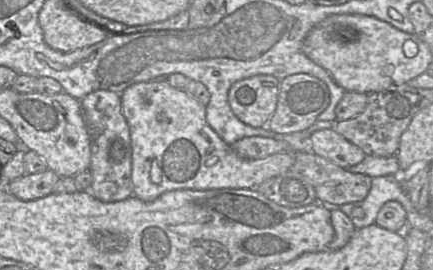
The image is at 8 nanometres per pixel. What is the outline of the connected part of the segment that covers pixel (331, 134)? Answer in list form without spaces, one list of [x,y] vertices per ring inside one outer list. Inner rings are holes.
[[[332,128],[314,132],[309,141],[312,153],[348,169],[362,162],[366,154]]]

